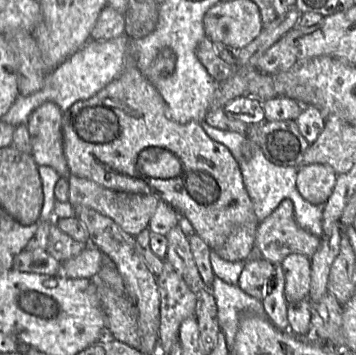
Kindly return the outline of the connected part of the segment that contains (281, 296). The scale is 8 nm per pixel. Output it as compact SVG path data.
M273 264L275 277L269 291L261 300L269 321L282 331L289 330L287 318L287 301L285 299L285 275L281 264Z

